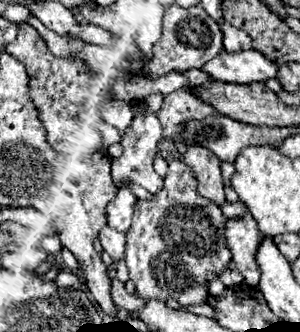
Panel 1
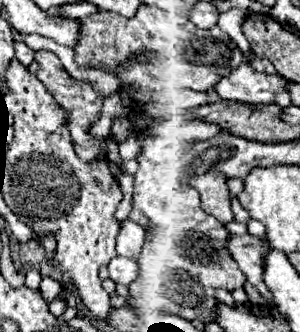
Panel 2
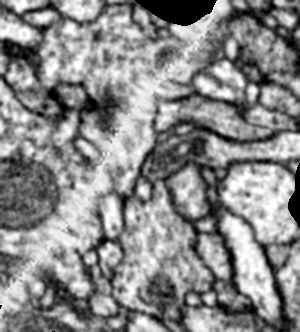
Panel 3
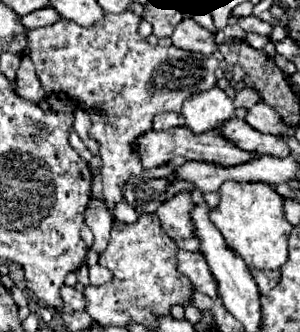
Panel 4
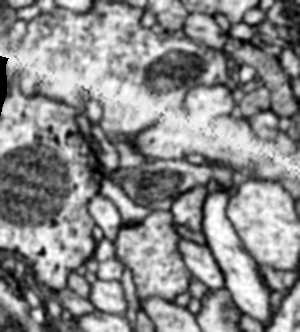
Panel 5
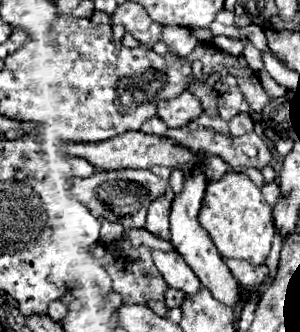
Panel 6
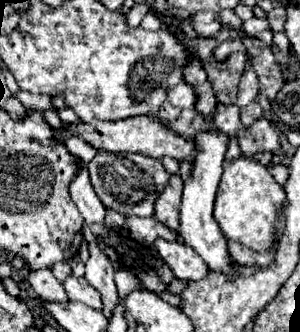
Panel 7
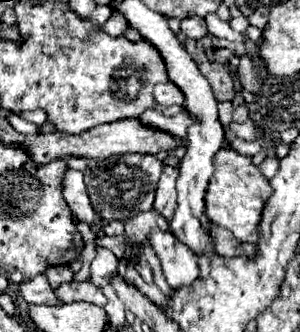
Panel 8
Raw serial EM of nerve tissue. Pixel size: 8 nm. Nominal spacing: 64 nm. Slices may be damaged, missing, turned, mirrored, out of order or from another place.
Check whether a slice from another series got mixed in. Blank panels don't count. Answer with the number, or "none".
none

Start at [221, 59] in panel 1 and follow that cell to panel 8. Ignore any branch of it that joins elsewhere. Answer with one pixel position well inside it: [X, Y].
[167, 95]

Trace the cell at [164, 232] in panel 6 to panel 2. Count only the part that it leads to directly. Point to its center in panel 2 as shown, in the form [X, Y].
[212, 186]

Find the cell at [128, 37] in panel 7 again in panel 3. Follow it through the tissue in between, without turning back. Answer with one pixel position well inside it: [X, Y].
[123, 72]

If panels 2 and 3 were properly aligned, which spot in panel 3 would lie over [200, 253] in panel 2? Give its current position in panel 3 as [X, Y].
[179, 254]

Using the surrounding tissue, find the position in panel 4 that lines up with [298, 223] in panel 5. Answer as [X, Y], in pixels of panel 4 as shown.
[281, 219]

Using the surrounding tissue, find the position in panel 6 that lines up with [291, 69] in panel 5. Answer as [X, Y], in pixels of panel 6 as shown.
[262, 64]

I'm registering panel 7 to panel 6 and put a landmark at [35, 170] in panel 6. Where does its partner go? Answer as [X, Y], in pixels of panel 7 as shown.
[51, 137]

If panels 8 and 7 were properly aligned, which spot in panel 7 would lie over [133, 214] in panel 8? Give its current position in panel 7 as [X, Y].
[129, 214]

